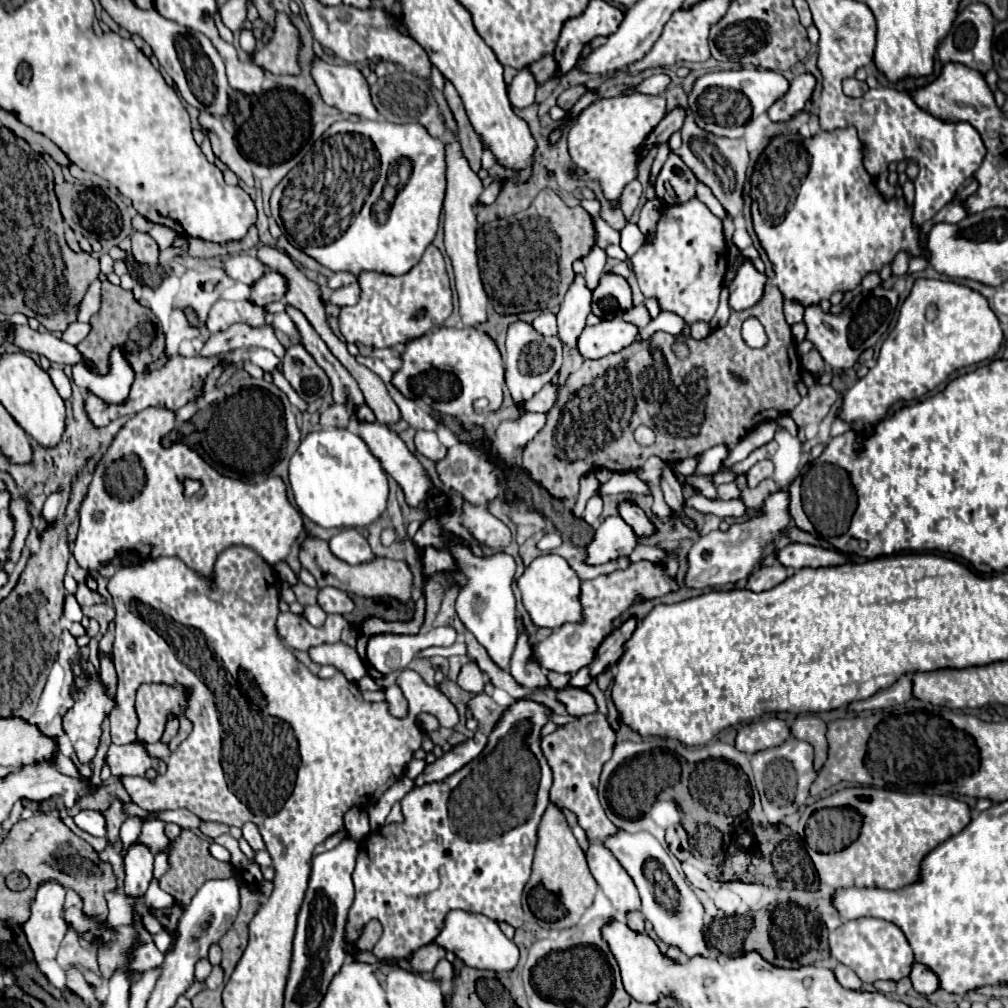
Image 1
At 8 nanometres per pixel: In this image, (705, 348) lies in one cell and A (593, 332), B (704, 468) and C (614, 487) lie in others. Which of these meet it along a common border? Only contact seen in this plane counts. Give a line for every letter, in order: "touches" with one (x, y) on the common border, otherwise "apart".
A: touches (614, 352)
B: touches (713, 446)
C: touches (625, 471)

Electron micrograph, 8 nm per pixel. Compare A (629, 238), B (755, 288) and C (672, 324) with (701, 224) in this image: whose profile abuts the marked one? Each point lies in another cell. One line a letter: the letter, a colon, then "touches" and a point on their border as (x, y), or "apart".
A: touches (637, 250)
B: touches (725, 240)
C: touches (676, 313)

